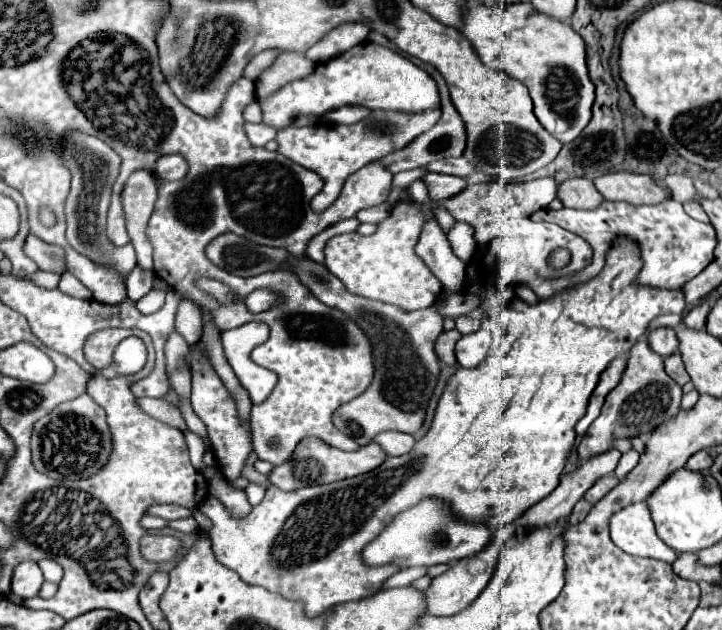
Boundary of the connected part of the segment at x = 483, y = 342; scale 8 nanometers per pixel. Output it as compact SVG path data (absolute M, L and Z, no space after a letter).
M477 330L473 334L461 336L461 340L455 346L455 354L457 354L457 362L463 368L475 368L479 366L489 352L491 346L491 332L489 330Z

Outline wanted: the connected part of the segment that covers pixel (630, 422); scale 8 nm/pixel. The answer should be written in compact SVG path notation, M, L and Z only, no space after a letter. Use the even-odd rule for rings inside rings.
M657 328L649 332L647 340L639 340L635 348L631 348L631 358L627 370L623 372L621 382L607 394L607 402L603 404L601 416L589 426L587 434L583 436L581 444L577 446L579 460L589 460L597 454L603 454L613 448L613 442L619 438L635 438L647 430L655 430L657 426L673 420L681 410L681 396L683 390L675 380L671 380L663 368L663 356L671 356L679 352L679 340L675 330L671 328Z

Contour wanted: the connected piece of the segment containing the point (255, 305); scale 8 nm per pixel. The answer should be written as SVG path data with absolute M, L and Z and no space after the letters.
M259 288L247 296L245 304L251 312L265 312L267 308L271 308L271 304L275 304L279 300L281 300L281 296L277 292L267 290L267 288Z

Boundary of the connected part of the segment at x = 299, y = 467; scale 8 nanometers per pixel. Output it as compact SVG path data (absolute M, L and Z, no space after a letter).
M307 438L307 440L301 440L297 444L295 452L291 454L291 458L285 464L277 466L271 472L269 480L271 480L271 484L279 486L281 490L297 490L303 486L331 484L331 482L337 482L343 478L353 478L353 476L371 472L377 466L381 466L385 462L385 458L387 458L387 454L383 452L383 448L377 442L371 442L371 444L355 450L355 452L343 452L339 448L323 444L323 440L319 440L319 438Z

